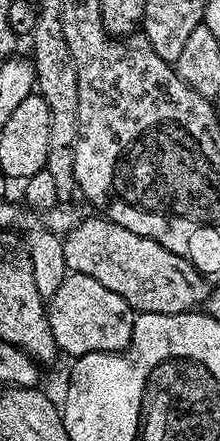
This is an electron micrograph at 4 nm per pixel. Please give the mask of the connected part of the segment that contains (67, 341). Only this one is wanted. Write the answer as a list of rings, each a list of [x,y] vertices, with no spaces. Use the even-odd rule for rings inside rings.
[[[67,272],[56,295],[48,299],[52,335],[59,350],[77,359],[89,353],[120,353],[129,350],[136,311],[116,291],[96,283],[89,275]]]

